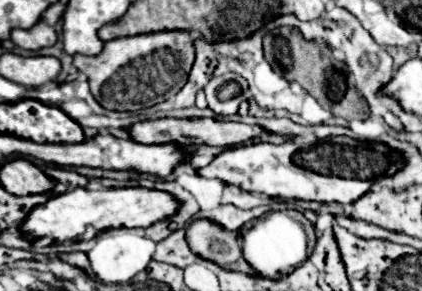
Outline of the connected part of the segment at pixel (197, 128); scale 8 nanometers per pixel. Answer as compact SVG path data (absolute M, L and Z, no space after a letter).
M155 119L155 121L139 121L133 127L129 127L129 133L135 141L147 143L147 145L161 145L163 141L181 141L185 139L187 143L195 145L213 145L213 147L236 147L243 145L249 139L259 137L263 127L259 125L245 125L245 123L235 123L235 121L225 121L225 119Z

